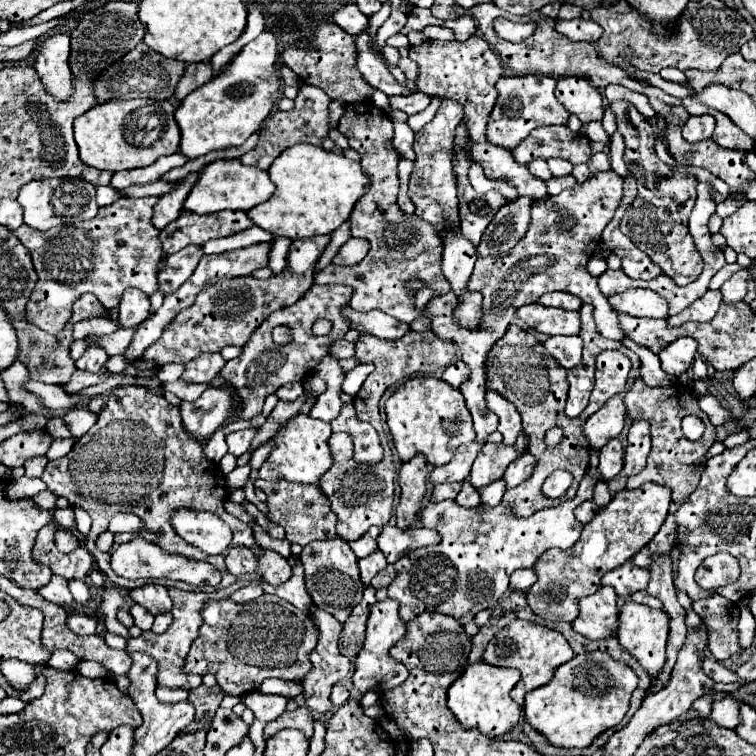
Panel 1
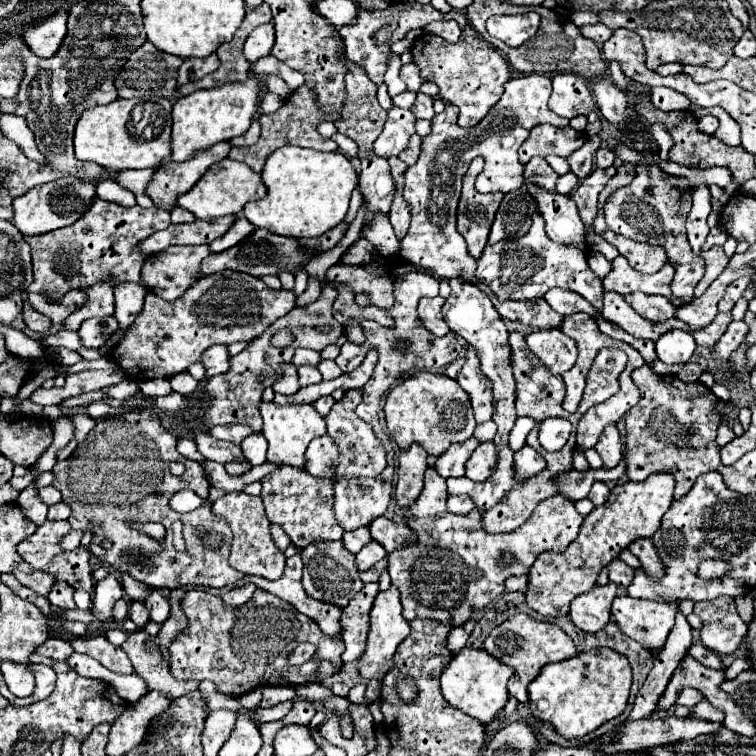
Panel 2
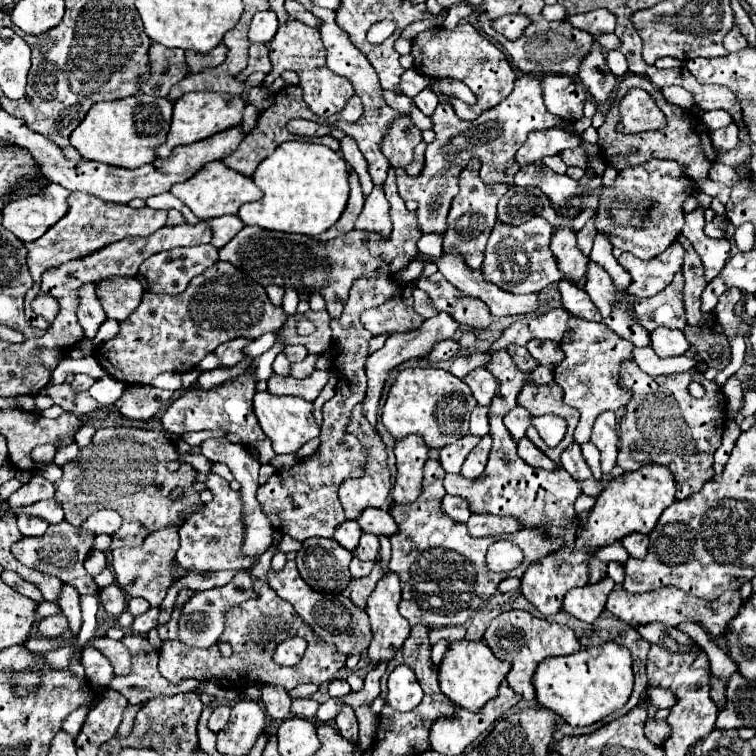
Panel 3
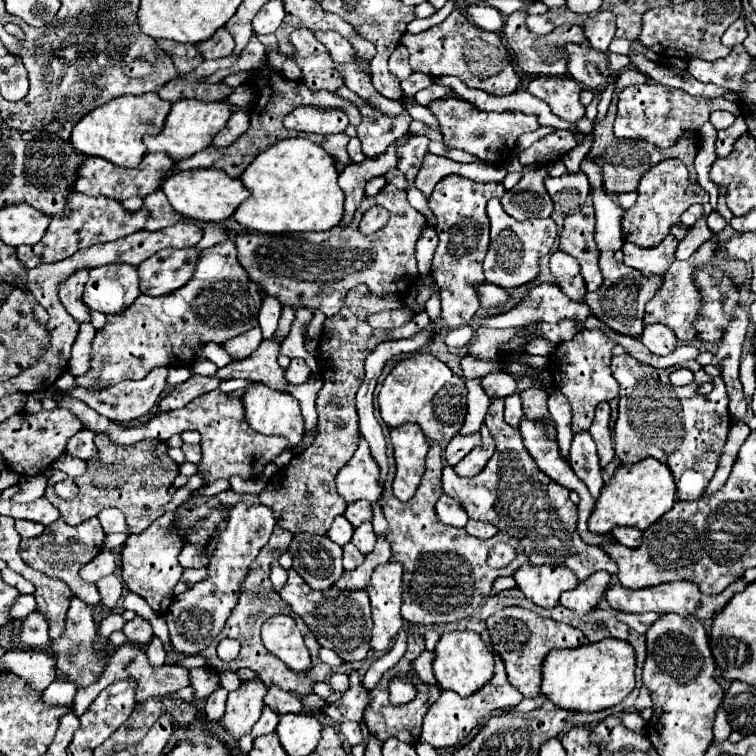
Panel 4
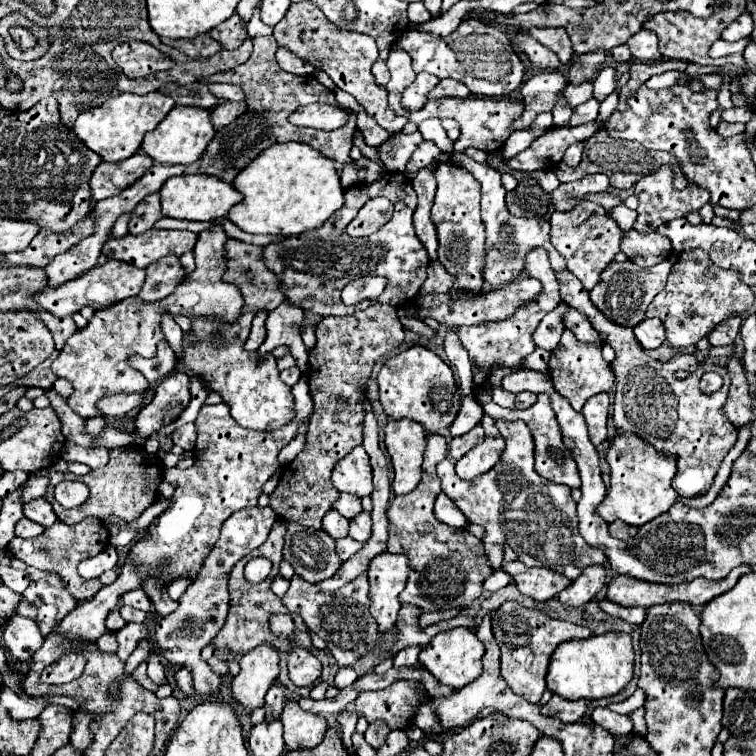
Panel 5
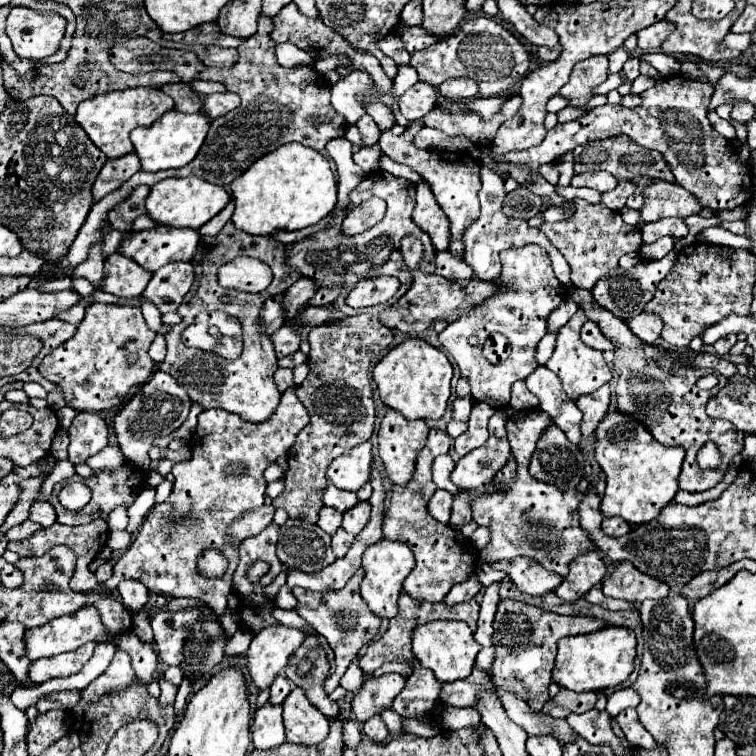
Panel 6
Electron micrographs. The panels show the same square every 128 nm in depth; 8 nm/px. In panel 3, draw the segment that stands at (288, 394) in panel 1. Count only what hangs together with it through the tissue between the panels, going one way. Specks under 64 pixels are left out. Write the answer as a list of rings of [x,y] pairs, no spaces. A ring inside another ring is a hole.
[[[280,352],[280,354],[276,356],[276,360],[274,360],[274,364],[272,364],[272,370],[274,370],[276,374],[280,374],[280,376],[290,376],[290,362],[288,362],[288,358],[286,358],[284,352]]]

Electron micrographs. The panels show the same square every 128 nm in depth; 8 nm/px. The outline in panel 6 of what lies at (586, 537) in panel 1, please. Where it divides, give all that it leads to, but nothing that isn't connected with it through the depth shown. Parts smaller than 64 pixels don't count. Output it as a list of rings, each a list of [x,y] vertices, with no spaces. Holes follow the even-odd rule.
[[[612,410],[606,414],[606,418],[600,422],[600,428],[596,430],[596,460],[606,474],[606,492],[602,496],[600,510],[606,518],[620,516],[628,524],[644,524],[644,522],[654,520],[660,514],[660,510],[668,502],[674,500],[678,492],[678,474],[680,474],[682,460],[684,460],[684,448],[662,446],[660,442],[652,440],[652,434],[644,426],[638,426],[638,424],[640,422],[632,420],[630,416],[624,416]],[[524,556],[496,562],[492,568],[504,570],[512,578],[514,586],[530,596],[544,596],[546,592],[556,590],[564,580],[560,574],[542,568],[534,560],[524,560]]]

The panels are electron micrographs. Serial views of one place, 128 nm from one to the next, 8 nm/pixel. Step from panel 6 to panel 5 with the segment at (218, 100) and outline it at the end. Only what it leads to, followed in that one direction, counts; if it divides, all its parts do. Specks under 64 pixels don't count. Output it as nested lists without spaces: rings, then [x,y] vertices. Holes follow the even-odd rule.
[[[222,102],[212,110],[212,126],[216,130],[222,130],[244,112],[246,112],[246,102]]]

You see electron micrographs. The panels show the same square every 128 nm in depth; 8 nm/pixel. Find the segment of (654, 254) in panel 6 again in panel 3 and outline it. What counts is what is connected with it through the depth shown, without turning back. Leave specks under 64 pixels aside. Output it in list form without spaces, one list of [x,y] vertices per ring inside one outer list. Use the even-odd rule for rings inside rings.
[[[674,242],[666,252],[656,256],[656,260],[646,260],[646,262],[626,252],[618,258],[618,262],[632,278],[628,286],[628,294],[638,298],[654,296],[660,290],[664,290],[678,272],[682,264],[682,246]]]

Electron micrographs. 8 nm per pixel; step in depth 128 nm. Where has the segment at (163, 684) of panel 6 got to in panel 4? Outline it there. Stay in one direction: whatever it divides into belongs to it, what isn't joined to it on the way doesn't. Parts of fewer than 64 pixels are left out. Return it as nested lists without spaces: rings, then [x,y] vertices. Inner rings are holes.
[[[154,636],[154,638],[150,640],[150,644],[146,646],[146,654],[148,654],[152,666],[162,666],[162,664],[164,664],[164,660],[166,660],[166,650],[164,650],[160,638]]]

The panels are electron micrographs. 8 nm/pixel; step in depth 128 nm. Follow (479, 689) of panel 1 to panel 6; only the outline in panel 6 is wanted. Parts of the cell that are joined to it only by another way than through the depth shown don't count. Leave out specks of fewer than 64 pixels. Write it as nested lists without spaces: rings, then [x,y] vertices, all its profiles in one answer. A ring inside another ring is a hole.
[[[432,622],[416,628],[412,636],[412,652],[416,660],[430,668],[438,682],[454,682],[460,678],[468,678],[474,670],[476,654],[480,652],[480,644],[474,640],[472,630],[464,622]]]

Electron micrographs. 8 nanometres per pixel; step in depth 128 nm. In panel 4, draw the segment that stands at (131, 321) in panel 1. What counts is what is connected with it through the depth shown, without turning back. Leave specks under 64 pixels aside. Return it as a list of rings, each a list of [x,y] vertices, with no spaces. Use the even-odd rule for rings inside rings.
[[[126,264],[100,266],[90,272],[84,302],[102,314],[120,314],[140,296],[136,268]]]

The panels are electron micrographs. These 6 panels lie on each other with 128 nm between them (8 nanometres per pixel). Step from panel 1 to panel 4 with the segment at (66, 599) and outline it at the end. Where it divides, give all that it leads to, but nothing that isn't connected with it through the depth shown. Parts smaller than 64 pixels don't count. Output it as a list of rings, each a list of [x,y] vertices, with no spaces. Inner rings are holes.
[[[76,596],[70,598],[70,608],[66,614],[66,630],[64,634],[52,642],[52,652],[58,658],[58,676],[60,674],[72,674],[72,680],[78,682],[78,686],[88,686],[94,680],[100,678],[100,672],[104,670],[106,660],[98,660],[98,652],[94,652],[92,642],[96,640],[96,624],[92,618],[92,608],[78,600]]]

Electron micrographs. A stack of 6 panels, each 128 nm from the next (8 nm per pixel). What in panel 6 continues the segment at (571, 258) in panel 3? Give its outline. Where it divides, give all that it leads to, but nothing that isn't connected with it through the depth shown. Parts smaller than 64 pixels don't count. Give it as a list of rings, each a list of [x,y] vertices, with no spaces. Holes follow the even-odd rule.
[[[582,302],[580,306],[584,308],[584,314],[592,322],[598,324],[600,332],[614,344],[614,370],[618,374],[616,410],[622,414],[630,414],[634,420],[638,420],[642,426],[646,426],[646,430],[652,432],[652,436],[670,438],[670,440],[666,440],[666,442],[670,442],[666,446],[682,446],[686,450],[686,458],[682,462],[682,472],[678,478],[680,490],[702,492],[702,490],[714,488],[722,480],[722,476],[728,468],[728,462],[744,446],[744,432],[736,430],[736,426],[728,424],[728,420],[714,420],[706,414],[708,400],[720,392],[720,388],[728,382],[728,378],[718,376],[720,384],[716,388],[700,390],[696,386],[696,380],[702,374],[708,374],[708,370],[690,366],[688,362],[684,362],[684,356],[678,350],[668,350],[668,358],[674,360],[674,368],[662,370],[658,366],[658,362],[662,358],[666,358],[666,354],[660,346],[648,346],[648,344],[640,342],[638,336],[634,336],[630,332],[630,328],[624,320],[620,320],[612,312],[600,308],[596,302]],[[706,442],[714,442],[722,456],[720,466],[714,470],[702,470],[696,462],[696,454]]]

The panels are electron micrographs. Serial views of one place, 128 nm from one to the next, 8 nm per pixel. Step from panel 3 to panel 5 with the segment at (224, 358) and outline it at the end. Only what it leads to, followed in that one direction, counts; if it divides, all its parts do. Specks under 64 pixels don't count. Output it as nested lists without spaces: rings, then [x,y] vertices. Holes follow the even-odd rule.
[[[260,310],[260,312],[254,316],[250,336],[248,336],[248,340],[244,342],[244,348],[246,348],[246,350],[254,352],[254,350],[258,350],[258,346],[264,342],[264,336],[266,336],[266,326],[264,326],[266,316],[268,316],[266,310]]]

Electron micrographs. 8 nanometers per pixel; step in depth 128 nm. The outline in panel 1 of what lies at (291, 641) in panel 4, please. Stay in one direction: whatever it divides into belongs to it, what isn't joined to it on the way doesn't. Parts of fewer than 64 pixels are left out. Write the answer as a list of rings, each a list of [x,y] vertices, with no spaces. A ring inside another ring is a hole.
[[[314,602],[310,604],[308,612],[310,612],[310,618],[312,618],[314,626],[318,628],[318,644],[316,644],[316,650],[310,654],[312,670],[302,680],[302,684],[304,684],[304,698],[306,698],[306,706],[310,710],[314,710],[314,712],[328,712],[332,708],[330,690],[336,684],[336,680],[342,680],[348,674],[350,658],[346,658],[346,656],[342,656],[338,652],[338,636],[342,632],[342,624],[336,618],[332,618],[328,612],[318,608]]]

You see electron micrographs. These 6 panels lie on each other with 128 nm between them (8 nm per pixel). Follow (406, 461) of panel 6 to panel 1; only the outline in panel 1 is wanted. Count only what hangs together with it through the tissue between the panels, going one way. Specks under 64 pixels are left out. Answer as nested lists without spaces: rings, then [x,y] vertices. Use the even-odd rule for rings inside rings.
[[[416,454],[410,462],[404,462],[398,472],[400,484],[400,500],[396,506],[396,526],[400,530],[408,530],[418,522],[418,514],[424,506],[426,496],[426,480],[428,480],[428,464],[424,456]]]

